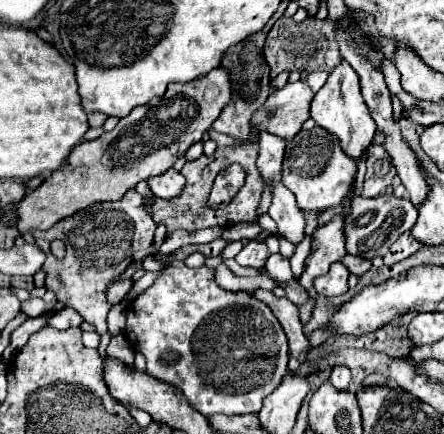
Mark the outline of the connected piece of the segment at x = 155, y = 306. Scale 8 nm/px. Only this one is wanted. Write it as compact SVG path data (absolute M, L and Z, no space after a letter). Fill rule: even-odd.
M173 261L165 273L127 307L125 315L125 335L135 349L147 357L149 375L181 389L189 405L203 415L259 413L263 399L273 393L287 373L287 337L271 309L247 291L221 289L215 281L215 271L207 265L187 267L183 261ZM165 351L177 353L177 359L165 363Z

